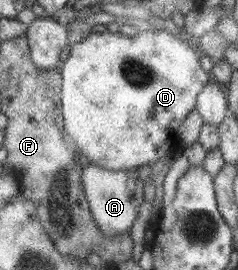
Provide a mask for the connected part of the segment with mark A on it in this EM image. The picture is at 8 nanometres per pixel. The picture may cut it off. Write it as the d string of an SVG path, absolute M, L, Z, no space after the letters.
M86 164L81 173L82 189L85 193L92 219L105 236L117 236L129 232L138 217L140 205L145 202L145 181L137 170L114 171L96 164Z

